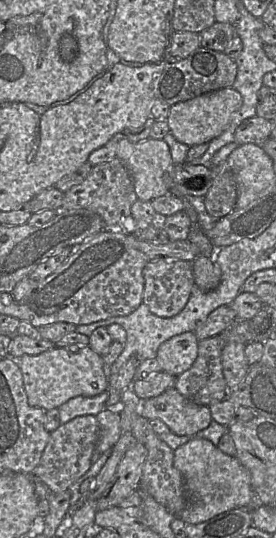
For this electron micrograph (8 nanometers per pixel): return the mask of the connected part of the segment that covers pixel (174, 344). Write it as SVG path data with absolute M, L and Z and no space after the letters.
M193 331L185 332L163 342L156 355L162 371L179 376L187 371L198 356L199 340Z

